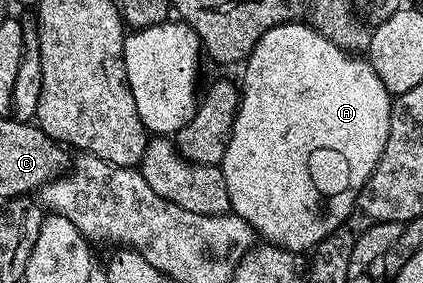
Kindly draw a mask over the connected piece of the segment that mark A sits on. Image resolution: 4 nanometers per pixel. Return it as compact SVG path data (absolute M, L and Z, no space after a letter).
M299 20L284 22L281 26L269 28L269 32L265 32L265 36L261 36L261 40L253 48L253 52L250 58L246 59L243 68L239 110L235 114L231 139L225 148L225 156L221 163L221 169L225 176L225 188L229 188L230 213L246 220L264 243L282 246L285 250L296 252L310 251L318 246L332 230L338 230L340 226L344 225L348 221L347 217L350 216L351 209L353 211L356 209L363 185L370 180L371 173L375 171L375 165L379 163L379 157L382 156L387 143L393 96L385 88L385 84L381 84L377 72L366 57L349 54L347 51L337 48L337 44L325 40L325 36L321 36L321 32L317 32L312 26Z

